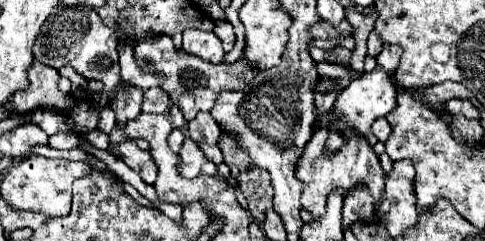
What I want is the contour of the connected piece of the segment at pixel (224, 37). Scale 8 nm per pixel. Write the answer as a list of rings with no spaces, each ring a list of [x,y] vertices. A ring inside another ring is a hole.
[[[217,19],[215,21],[215,29],[213,33],[223,41],[223,49],[225,51],[231,51],[231,47],[235,45],[235,33],[233,33],[233,25],[229,21],[221,21]]]

